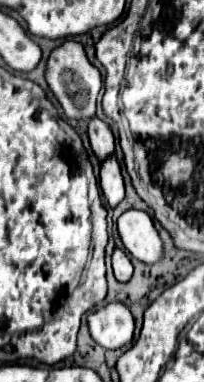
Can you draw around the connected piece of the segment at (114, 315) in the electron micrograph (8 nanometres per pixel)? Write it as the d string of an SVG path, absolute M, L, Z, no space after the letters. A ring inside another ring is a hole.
M110 302L88 316L88 328L94 342L106 350L116 350L132 342L134 318L124 304Z

